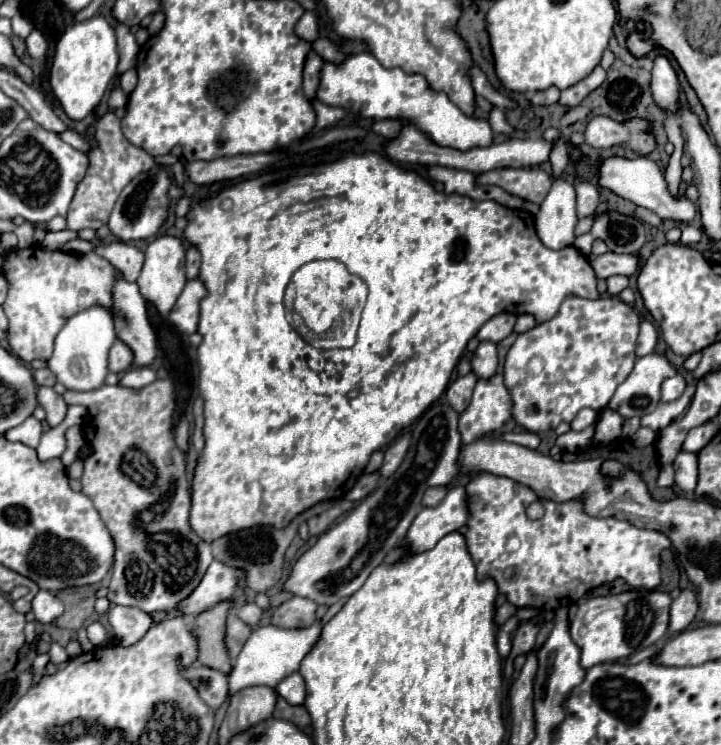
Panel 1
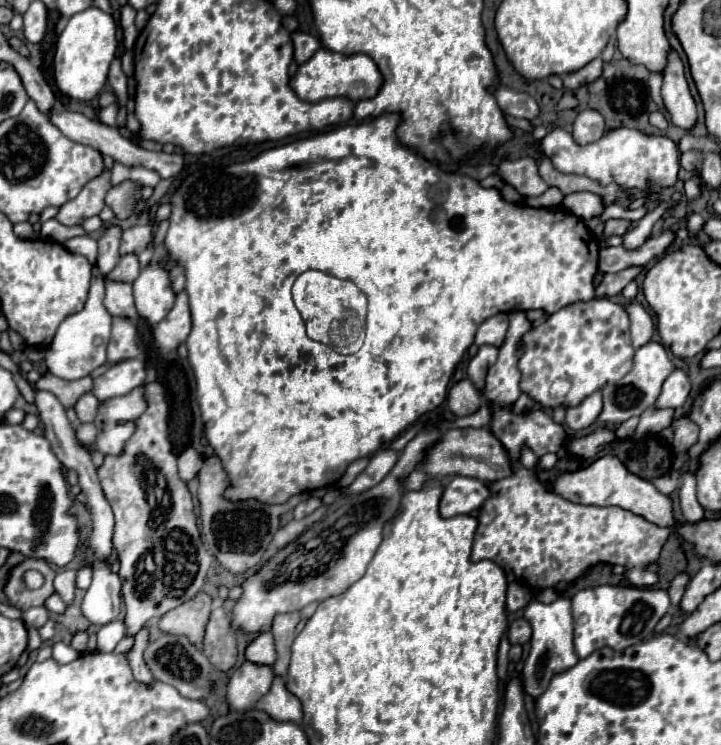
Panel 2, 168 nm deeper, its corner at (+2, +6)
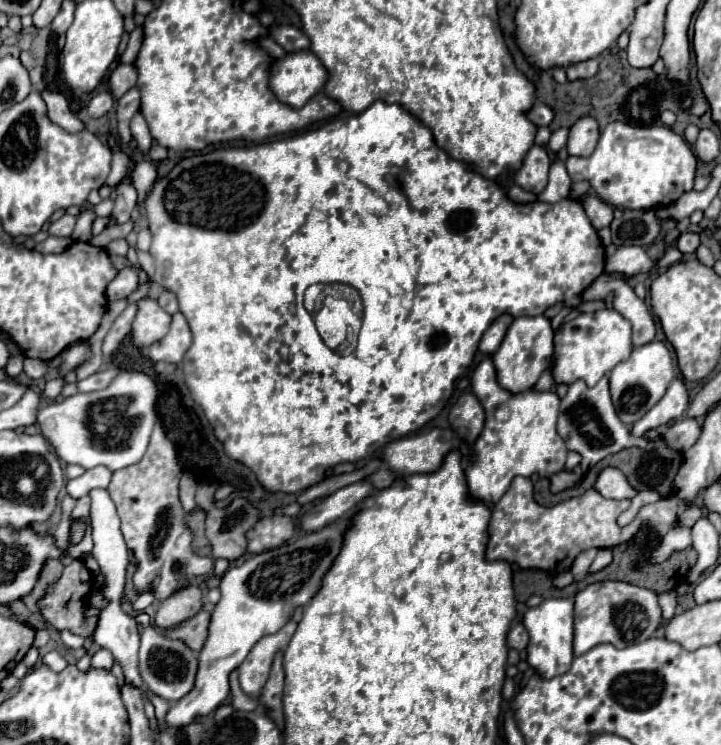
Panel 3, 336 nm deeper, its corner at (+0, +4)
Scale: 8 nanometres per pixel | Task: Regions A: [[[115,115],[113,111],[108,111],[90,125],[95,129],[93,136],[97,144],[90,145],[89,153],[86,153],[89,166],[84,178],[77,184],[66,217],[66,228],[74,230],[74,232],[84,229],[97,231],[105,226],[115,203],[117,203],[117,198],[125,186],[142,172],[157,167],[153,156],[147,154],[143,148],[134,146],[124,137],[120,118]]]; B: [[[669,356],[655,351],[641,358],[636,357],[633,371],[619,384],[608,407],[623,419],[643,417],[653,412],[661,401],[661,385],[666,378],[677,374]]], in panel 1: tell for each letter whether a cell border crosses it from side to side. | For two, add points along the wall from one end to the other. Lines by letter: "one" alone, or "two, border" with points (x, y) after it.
A: one
B: one

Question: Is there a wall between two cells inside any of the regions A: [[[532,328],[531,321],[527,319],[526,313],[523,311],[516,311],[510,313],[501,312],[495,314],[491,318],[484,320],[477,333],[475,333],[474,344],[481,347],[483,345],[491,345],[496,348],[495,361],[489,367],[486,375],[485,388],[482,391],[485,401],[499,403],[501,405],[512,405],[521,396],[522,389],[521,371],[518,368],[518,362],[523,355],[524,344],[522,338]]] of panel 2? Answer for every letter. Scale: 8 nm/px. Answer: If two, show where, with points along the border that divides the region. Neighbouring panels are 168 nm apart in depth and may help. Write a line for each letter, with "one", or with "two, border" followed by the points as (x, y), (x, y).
A: two, border (508, 313), (508, 328), (502, 342), (496, 349)

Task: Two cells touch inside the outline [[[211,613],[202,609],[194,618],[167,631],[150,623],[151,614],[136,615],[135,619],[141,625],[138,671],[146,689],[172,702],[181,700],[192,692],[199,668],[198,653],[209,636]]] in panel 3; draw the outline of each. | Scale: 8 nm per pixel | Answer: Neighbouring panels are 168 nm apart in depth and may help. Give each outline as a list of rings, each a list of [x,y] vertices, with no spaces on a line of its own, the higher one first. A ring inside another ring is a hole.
[[[201,610],[194,618],[180,623],[176,628],[164,631],[164,634],[178,640],[183,640],[191,650],[199,653],[209,636],[209,624],[211,622],[211,613]]]
[[[149,613],[136,615],[135,619],[141,625],[140,647],[138,650],[138,671],[146,689],[165,697],[165,700],[177,701],[189,695],[195,687],[199,655],[191,650],[183,640],[178,640],[164,634],[164,631],[150,623]]]

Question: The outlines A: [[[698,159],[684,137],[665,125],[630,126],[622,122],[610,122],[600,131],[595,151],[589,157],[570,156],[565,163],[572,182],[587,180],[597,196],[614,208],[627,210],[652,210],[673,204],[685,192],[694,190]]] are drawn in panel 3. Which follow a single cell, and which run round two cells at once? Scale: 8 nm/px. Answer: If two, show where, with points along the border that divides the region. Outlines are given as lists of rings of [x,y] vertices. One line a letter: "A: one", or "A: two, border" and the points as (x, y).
A: one

